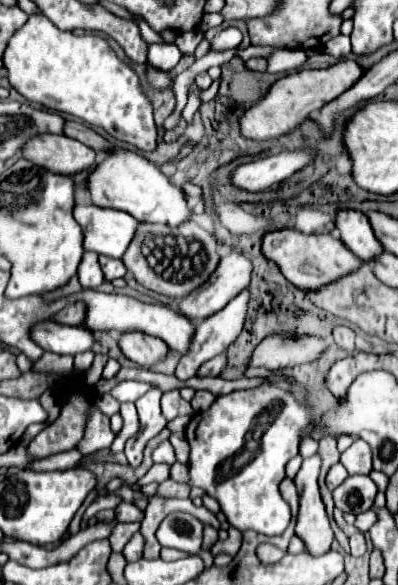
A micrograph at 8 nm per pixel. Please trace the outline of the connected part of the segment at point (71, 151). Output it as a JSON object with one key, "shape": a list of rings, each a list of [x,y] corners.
{"shape":[[[64,134],[34,136],[34,140],[22,148],[22,156],[26,156],[26,160],[34,160],[34,164],[40,168],[58,174],[74,174],[86,170],[96,160],[96,152],[92,148]]]}

